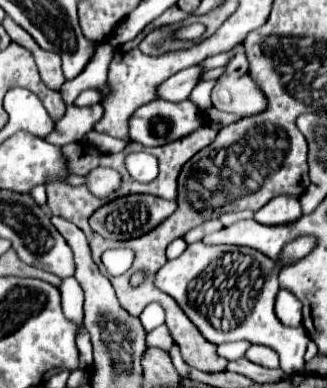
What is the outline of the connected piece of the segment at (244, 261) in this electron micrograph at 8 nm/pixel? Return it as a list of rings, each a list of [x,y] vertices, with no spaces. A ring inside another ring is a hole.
[[[198,242],[188,246],[176,260],[162,266],[154,276],[154,286],[170,294],[210,342],[224,344],[234,340],[250,340],[252,344],[264,344],[278,352],[280,368],[284,372],[304,372],[304,354],[310,336],[304,328],[282,326],[276,318],[274,296],[278,292],[278,266],[260,252],[242,246],[206,246]],[[242,294],[244,306],[240,302]]]

